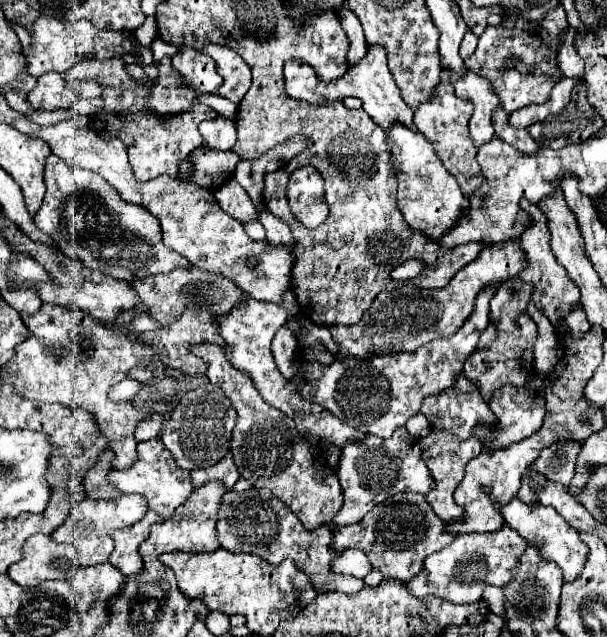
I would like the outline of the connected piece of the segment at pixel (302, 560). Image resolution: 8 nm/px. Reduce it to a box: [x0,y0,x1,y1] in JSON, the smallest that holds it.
[217,490,363,594]

